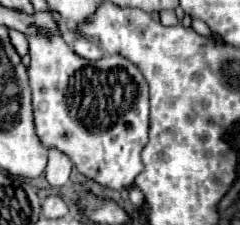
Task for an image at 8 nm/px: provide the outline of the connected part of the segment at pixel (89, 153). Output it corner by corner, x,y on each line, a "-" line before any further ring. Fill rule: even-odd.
29,37
29,57
31,57
31,65
29,65
29,83
33,89
33,109
35,109
35,127
37,127
37,135
41,139
41,143
51,149
61,149
65,155
69,155
69,159
73,161
73,165
79,169
79,173
83,173
85,177
97,181
103,187
121,191
133,185
135,177
143,171
143,161
141,161
141,151
145,147
145,141
149,141
149,91
147,91
147,81
141,75
141,71
131,63
125,61
125,57
117,57
117,55
107,55
99,61
85,61
83,57
77,57
73,53
73,49
63,41
63,37
53,37
53,41
45,41
45,37

